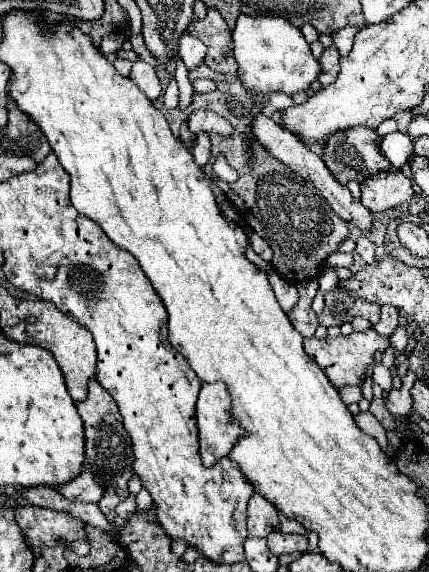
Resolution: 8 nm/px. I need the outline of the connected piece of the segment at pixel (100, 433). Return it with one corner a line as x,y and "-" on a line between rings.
92,380
88,386
88,400
78,402
76,410
84,422
84,434
86,434
82,468
88,470
98,482
98,486
104,488
104,496
98,502
98,506
104,512
104,516
110,520
110,524
116,526
112,522
112,518
116,516
114,508
128,498
128,480
134,476
132,472
134,456
132,456
130,436
122,426
118,406
114,406
114,400
110,398
110,394
106,394
106,390
102,390
102,386
96,380

